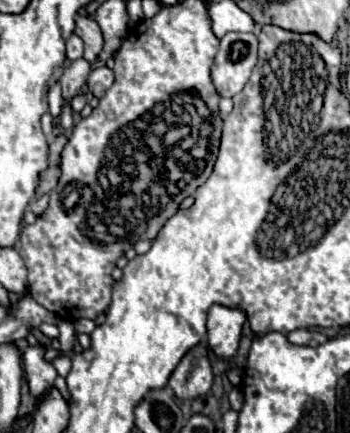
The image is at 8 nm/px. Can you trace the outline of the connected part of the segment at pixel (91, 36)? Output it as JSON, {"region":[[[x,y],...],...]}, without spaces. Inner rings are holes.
{"region":[[[78,17],[74,33],[84,41],[84,59],[94,61],[104,45],[98,23],[92,17]]]}

